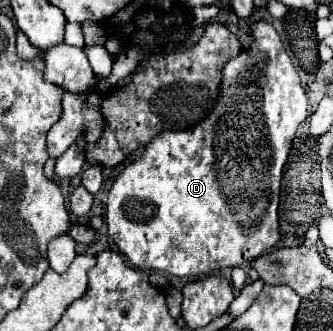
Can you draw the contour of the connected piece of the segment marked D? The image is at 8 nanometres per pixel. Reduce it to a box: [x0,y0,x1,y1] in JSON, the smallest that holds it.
[106,22,308,278]

